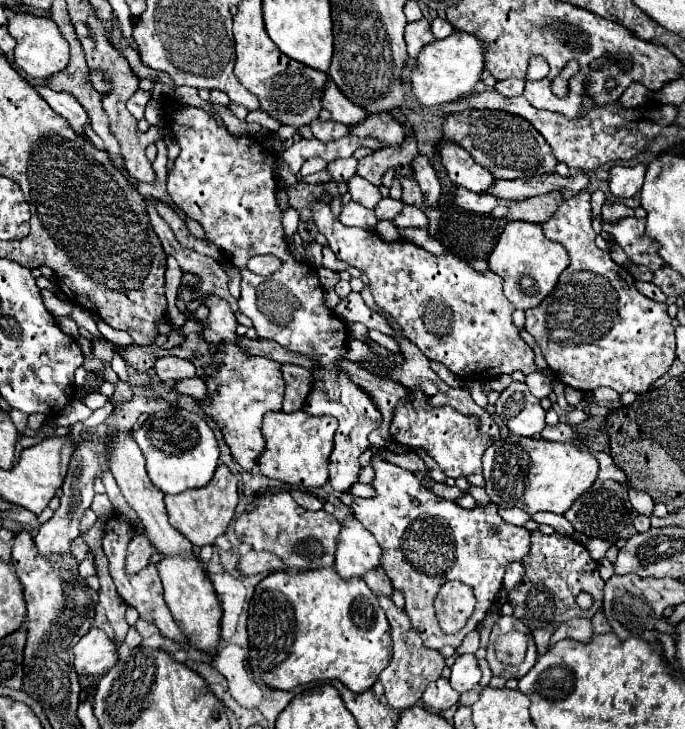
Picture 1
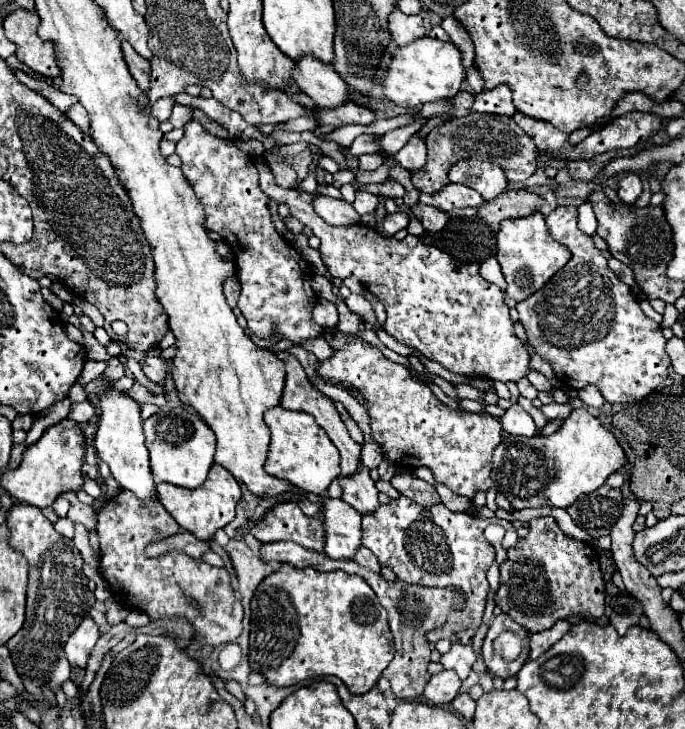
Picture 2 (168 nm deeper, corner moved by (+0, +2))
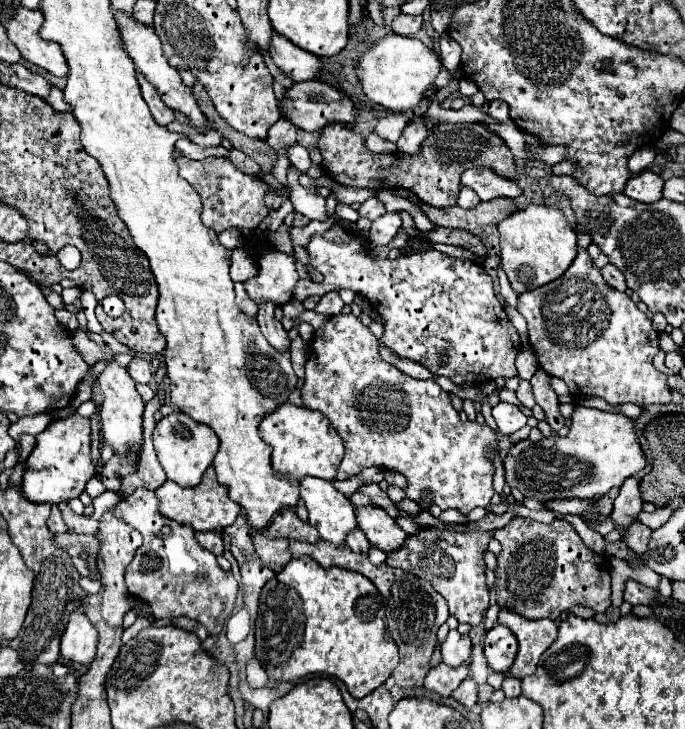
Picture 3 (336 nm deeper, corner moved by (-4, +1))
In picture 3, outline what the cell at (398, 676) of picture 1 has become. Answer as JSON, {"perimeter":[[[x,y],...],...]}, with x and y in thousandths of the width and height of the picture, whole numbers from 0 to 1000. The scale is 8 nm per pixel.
{"perimeter":[[[423,742],[423,756],[429,764],[441,764],[450,761],[455,767],[461,767],[470,778],[502,778],[520,786],[528,786],[531,791],[537,791],[549,808],[558,813],[561,827],[564,827],[564,857],[566,866],[572,871],[572,877],[581,885],[584,893],[584,909],[575,918],[572,929],[578,931],[578,940],[587,945],[607,945],[619,940],[619,929],[622,920],[628,920],[628,898],[636,888],[636,866],[639,860],[654,849],[654,830],[648,824],[648,819],[619,794],[578,781],[578,778],[566,778],[564,772],[558,772],[558,778],[549,778],[540,772],[537,764],[523,761],[517,756],[511,756],[505,748],[491,750],[485,745],[476,742],[464,742],[464,745],[444,745],[444,742]]]}

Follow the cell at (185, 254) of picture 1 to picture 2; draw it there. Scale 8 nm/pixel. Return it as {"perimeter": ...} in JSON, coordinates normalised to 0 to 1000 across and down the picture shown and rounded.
{"perimeter":[[[342,379],[330,381],[330,387],[326,390],[326,402],[333,412],[333,417],[339,422],[345,422],[345,414],[347,414],[347,406],[350,406],[350,387]]]}

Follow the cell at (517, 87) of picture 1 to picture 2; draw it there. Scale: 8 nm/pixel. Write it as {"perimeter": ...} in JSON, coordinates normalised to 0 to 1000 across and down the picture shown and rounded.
{"perimeter":[[[730,115],[718,123],[707,123],[707,126],[695,129],[692,140],[695,140],[692,154],[736,156],[736,159],[747,159],[753,154],[753,148],[747,143],[747,126],[739,115]]]}

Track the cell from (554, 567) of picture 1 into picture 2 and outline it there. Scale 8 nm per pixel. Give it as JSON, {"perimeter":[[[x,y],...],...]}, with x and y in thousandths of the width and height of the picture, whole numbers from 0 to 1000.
{"perimeter":[[[780,711],[771,716],[774,730],[759,738],[756,749],[742,754],[742,771],[730,776],[730,807],[724,815],[724,829],[733,831],[733,840],[747,845],[774,867],[791,867],[806,861],[815,850],[832,845],[861,845],[876,848],[882,842],[882,796],[873,774],[870,754],[847,741],[826,735],[809,711]]]}

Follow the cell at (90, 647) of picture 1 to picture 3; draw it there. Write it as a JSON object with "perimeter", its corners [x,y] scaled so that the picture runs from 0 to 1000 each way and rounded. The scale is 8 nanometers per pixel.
{"perimeter":[[[105,838],[88,877],[88,898],[93,904],[128,912],[137,904],[140,882],[143,871],[137,866],[137,857],[126,849],[120,838]]]}

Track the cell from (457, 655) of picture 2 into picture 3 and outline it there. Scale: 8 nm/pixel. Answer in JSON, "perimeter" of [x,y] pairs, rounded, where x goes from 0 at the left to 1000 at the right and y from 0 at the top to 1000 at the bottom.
{"perimeter":[[[657,863],[651,879],[642,885],[642,896],[645,896],[645,907],[651,912],[660,912],[660,915],[674,912],[689,896],[686,874],[669,868],[666,863]]]}

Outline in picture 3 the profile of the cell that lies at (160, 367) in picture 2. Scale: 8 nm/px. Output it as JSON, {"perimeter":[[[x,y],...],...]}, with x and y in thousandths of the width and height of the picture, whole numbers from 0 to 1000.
{"perimeter":[[[196,487],[190,501],[187,501],[187,512],[199,525],[219,525],[222,523],[222,503],[219,495],[213,495],[207,487]]]}

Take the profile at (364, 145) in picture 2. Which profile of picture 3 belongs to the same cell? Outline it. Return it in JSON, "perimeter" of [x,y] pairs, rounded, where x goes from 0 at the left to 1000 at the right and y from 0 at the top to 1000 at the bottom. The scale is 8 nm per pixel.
{"perimeter":[[[572,155],[572,158],[558,160],[558,163],[552,166],[552,171],[549,171],[546,180],[549,180],[552,185],[558,185],[561,191],[569,191],[572,196],[578,196],[578,193],[584,191],[587,177],[593,174],[593,169],[596,169],[596,163],[593,163],[587,155]]]}

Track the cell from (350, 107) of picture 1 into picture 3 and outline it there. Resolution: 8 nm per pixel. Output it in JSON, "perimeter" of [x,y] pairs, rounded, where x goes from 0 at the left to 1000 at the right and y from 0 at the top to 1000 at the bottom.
{"perimeter":[[[397,45],[394,67],[391,67],[397,84],[406,95],[420,100],[429,111],[450,111],[464,108],[464,97],[470,92],[470,84],[461,75],[453,75],[450,70],[441,70],[438,64],[429,64],[418,51]]]}

